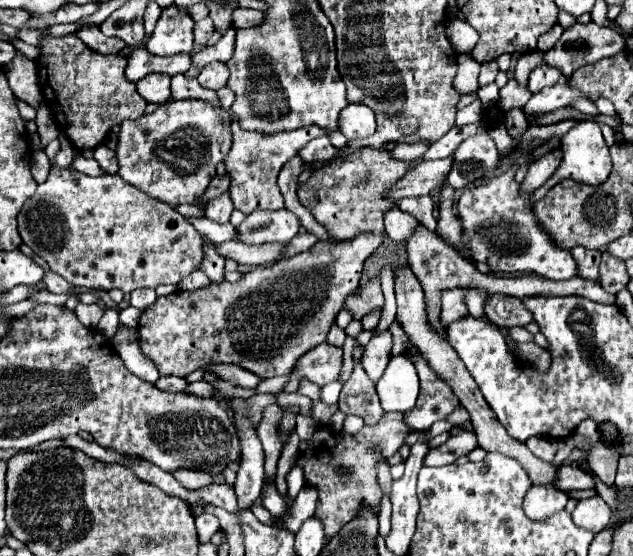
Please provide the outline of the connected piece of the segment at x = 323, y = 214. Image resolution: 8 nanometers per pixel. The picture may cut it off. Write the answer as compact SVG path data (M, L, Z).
M360 148L360 152L352 152L352 156L334 158L322 168L314 170L310 180L298 188L298 198L328 230L334 242L348 242L364 232L386 236L384 214L392 208L398 208L398 202L390 200L388 192L420 162L422 158L406 162L394 158L388 150Z

